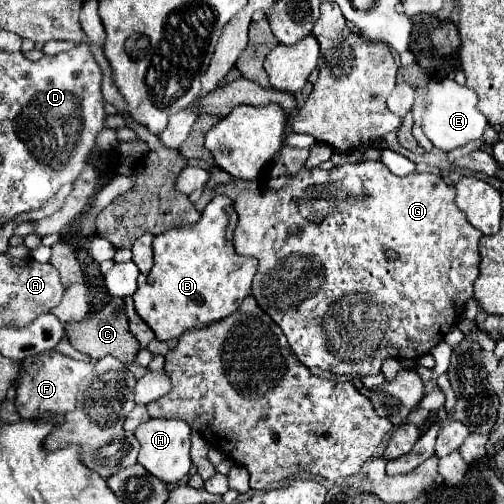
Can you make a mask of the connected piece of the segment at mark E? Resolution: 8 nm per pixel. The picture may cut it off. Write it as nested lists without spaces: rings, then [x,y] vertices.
[[[454,81],[454,91],[440,91],[440,107],[428,107],[426,115],[424,115],[424,133],[426,137],[434,143],[434,147],[442,149],[442,151],[452,151],[456,147],[462,147],[470,141],[482,139],[482,131],[488,125],[486,117],[480,113],[478,109],[478,97],[472,89],[456,85]]]

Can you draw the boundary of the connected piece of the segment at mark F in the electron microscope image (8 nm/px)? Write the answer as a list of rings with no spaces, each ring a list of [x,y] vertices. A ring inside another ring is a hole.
[[[46,351],[42,355],[38,355],[22,371],[22,379],[20,379],[20,385],[16,391],[16,411],[20,413],[22,419],[38,419],[44,413],[64,415],[68,411],[74,411],[78,385],[88,373],[92,373],[92,369],[94,369],[94,363],[76,361],[58,351]]]

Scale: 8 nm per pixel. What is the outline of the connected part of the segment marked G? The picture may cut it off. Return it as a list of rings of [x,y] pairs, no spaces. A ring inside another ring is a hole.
[[[362,161],[362,163],[354,163],[354,165],[348,163],[348,165],[334,167],[334,169],[330,169],[330,171],[324,171],[324,169],[318,169],[318,167],[316,167],[316,169],[310,169],[310,171],[308,171],[308,169],[302,169],[302,173],[298,173],[298,177],[294,177],[294,181],[290,181],[290,185],[286,185],[286,189],[280,189],[280,191],[274,191],[274,189],[242,191],[242,193],[238,195],[238,199],[234,201],[234,205],[236,205],[236,213],[238,213],[240,219],[238,219],[238,227],[236,227],[236,231],[234,231],[234,247],[236,247],[236,251],[238,251],[240,255],[250,255],[250,257],[256,257],[256,259],[258,259],[258,271],[256,271],[256,275],[254,275],[252,295],[254,295],[256,303],[262,307],[262,311],[268,313],[268,315],[282,327],[282,331],[284,331],[284,335],[286,335],[286,339],[288,339],[288,343],[290,343],[294,355],[302,361],[302,365],[306,365],[306,367],[318,367],[318,369],[330,371],[330,373],[334,373],[334,375],[348,375],[348,377],[354,377],[354,379],[362,379],[362,377],[366,377],[366,375],[378,375],[378,373],[380,373],[380,367],[382,367],[382,361],[388,359],[388,357],[394,357],[394,359],[420,359],[422,355],[430,353],[432,347],[436,347],[436,345],[444,339],[444,335],[460,321],[460,315],[462,315],[462,311],[464,311],[464,305],[466,305],[466,301],[472,297],[472,283],[474,283],[474,279],[478,277],[478,263],[480,263],[478,241],[480,241],[480,237],[482,237],[482,231],[474,229],[474,227],[468,223],[466,215],[458,209],[454,197],[456,197],[456,189],[454,189],[452,185],[446,185],[446,181],[444,181],[440,175],[414,171],[414,173],[410,173],[410,175],[406,175],[406,177],[398,177],[398,175],[394,175],[382,161]]]

